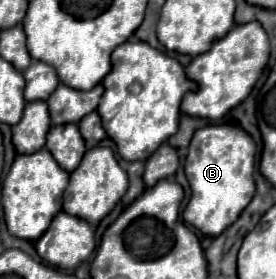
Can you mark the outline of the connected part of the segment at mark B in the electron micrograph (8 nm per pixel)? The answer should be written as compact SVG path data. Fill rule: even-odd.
M212 124L196 130L184 166L192 196L182 212L182 218L206 236L220 236L228 226L232 226L256 192L252 178L254 154L256 146L250 134L246 134L240 126Z

